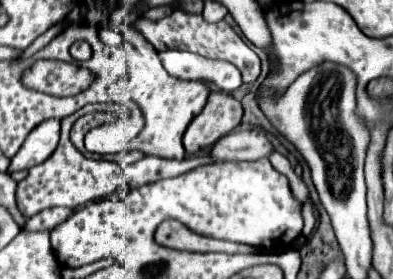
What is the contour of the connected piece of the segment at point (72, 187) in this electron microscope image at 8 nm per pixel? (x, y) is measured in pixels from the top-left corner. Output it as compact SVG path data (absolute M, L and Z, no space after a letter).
M108 104L84 106L82 110L78 110L78 112L74 112L74 114L64 118L61 121L58 148L54 150L54 154L46 162L30 168L28 176L22 182L18 182L18 188L16 188L16 204L18 204L18 210L22 212L22 216L26 220L32 218L32 216L36 216L42 210L54 208L54 206L78 208L78 206L82 206L86 202L100 200L100 198L116 192L118 186L122 186L122 168L116 162L108 162L108 160L88 160L70 142L70 131L76 120L80 116L88 114L88 112L100 112L100 110L106 110L108 112Z

